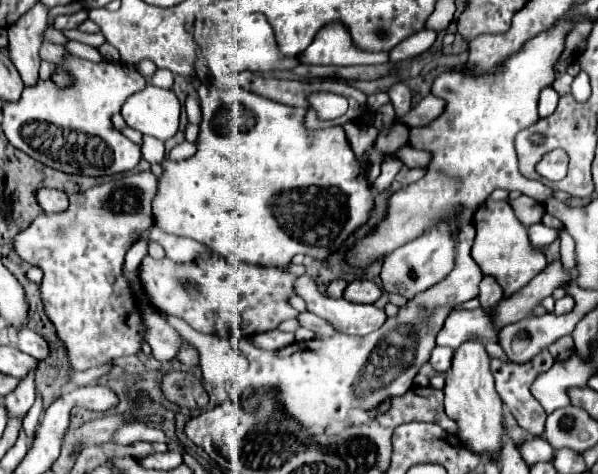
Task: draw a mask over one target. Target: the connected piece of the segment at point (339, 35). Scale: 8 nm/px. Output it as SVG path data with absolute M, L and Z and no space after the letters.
M343 22L325 24L311 46L299 56L303 64L335 64L335 66L353 66L353 64L383 64L387 58L381 52L365 52L351 40L349 28Z

